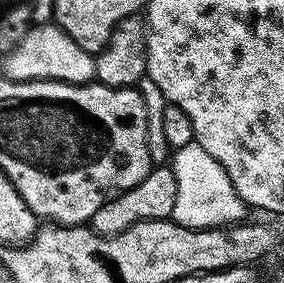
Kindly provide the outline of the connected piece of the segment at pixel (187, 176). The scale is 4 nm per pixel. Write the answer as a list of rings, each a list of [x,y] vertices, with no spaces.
[[[196,141],[190,142],[175,151],[172,157],[174,160],[171,160],[170,167],[177,182],[176,201],[171,214],[173,221],[195,229],[211,229],[231,225],[243,219],[241,217],[246,212],[245,202],[235,192],[223,166],[209,156],[202,145]]]

